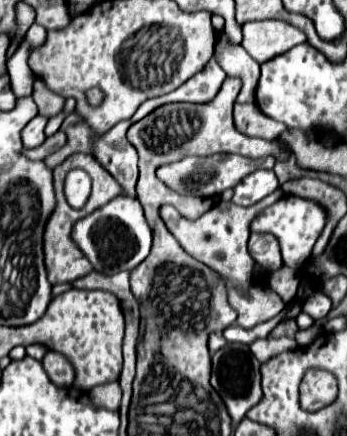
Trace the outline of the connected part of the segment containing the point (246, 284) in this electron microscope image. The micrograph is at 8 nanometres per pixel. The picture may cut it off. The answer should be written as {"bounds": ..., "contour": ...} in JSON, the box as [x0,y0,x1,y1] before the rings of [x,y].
{"bounds":[160,187,300,328],"contour":[[[279,187],[272,194],[262,199],[258,206],[238,206],[231,201],[220,201],[208,210],[204,216],[200,216],[198,220],[186,220],[178,214],[176,208],[172,206],[162,206],[160,208],[160,218],[164,220],[166,228],[172,232],[172,236],[180,242],[180,246],[198,262],[206,264],[208,268],[212,268],[214,272],[218,272],[224,282],[226,282],[226,290],[228,290],[228,302],[230,306],[238,312],[238,320],[236,324],[242,328],[252,328],[258,322],[270,320],[274,316],[278,316],[284,308],[282,300],[288,304],[294,296],[296,290],[300,286],[300,276],[296,270],[282,266],[276,272],[268,272],[266,274],[266,284],[258,282],[252,278],[252,268],[254,268],[254,260],[248,254],[248,236],[250,236],[250,222],[252,218],[266,206],[270,206],[274,200],[279,200],[284,193]]]}

